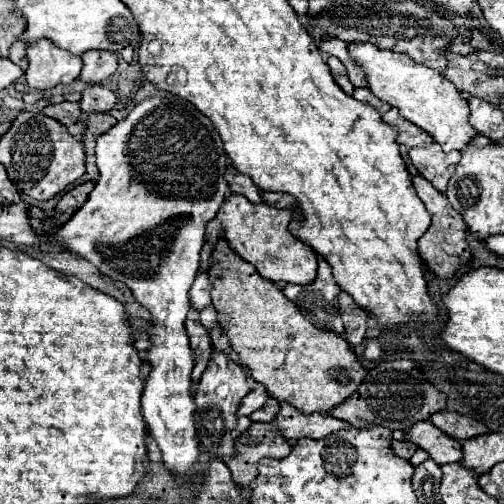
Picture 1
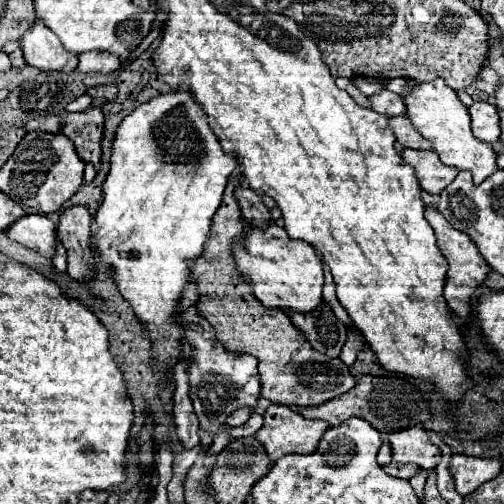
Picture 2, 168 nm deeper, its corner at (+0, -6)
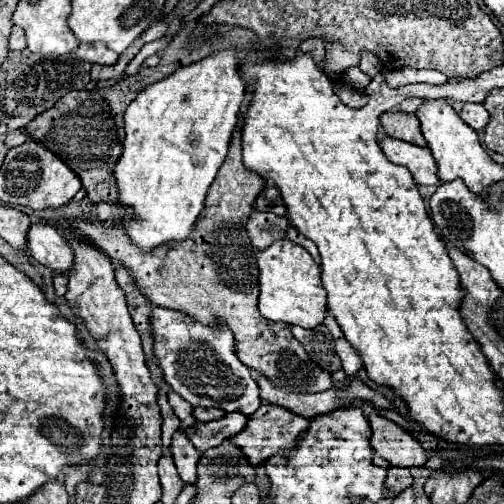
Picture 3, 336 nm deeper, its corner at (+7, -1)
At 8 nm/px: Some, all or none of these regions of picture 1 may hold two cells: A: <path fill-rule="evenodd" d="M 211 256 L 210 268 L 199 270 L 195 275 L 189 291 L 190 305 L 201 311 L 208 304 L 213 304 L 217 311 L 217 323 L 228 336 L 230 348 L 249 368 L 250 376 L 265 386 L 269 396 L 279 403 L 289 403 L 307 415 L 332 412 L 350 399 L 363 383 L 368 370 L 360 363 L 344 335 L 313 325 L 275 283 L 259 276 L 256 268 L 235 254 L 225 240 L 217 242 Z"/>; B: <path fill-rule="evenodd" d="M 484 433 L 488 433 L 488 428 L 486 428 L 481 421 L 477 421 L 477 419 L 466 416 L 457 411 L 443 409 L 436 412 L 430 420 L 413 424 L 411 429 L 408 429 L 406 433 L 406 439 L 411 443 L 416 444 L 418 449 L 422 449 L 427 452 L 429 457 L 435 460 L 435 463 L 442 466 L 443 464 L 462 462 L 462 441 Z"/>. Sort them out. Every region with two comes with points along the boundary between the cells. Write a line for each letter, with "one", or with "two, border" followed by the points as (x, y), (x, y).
A: two, border (210, 268), (209, 277), (212, 284), (210, 298), (212, 303)
B: two, border (429, 421), (448, 435), (461, 441)

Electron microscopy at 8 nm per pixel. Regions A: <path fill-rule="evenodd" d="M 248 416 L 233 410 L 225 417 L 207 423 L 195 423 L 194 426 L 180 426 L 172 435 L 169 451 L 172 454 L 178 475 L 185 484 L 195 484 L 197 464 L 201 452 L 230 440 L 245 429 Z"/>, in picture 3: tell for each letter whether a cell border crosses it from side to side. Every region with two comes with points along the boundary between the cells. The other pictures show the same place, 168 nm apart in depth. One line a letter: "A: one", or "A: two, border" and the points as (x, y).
A: two, border (185, 427), (184, 431), (188, 439), (200, 452)

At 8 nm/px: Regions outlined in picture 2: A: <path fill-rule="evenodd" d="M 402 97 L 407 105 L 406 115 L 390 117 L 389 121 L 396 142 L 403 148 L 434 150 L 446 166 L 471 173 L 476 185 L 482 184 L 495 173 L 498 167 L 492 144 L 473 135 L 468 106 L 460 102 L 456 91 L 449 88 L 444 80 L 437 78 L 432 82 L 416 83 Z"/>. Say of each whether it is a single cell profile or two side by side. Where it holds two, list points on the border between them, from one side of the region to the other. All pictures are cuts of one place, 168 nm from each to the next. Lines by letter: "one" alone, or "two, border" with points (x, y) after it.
A: two, border (406, 115), (412, 125), (434, 149)

